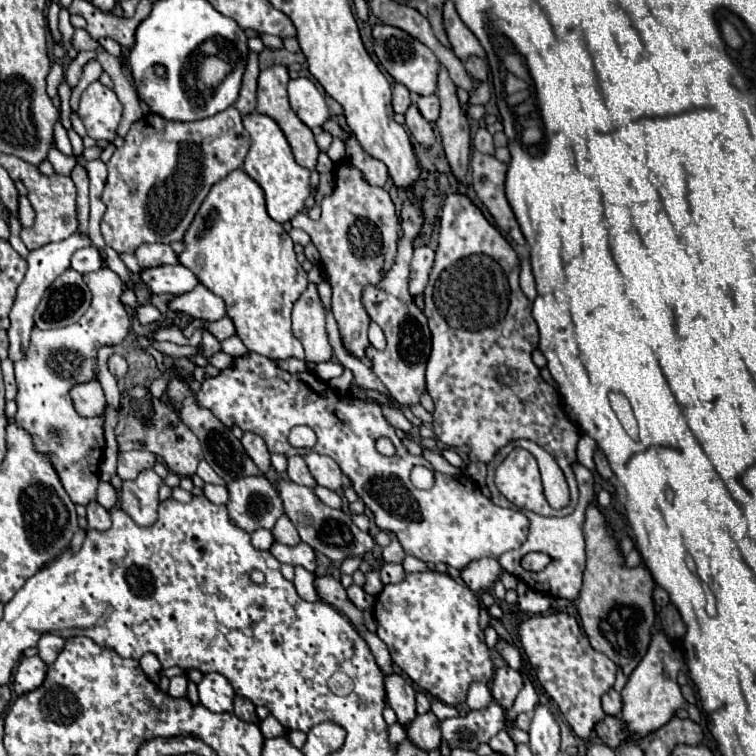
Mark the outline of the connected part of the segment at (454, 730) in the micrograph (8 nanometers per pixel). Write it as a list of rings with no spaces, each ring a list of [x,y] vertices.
[[[492,699],[488,707],[480,711],[470,711],[466,717],[444,719],[440,723],[442,739],[450,743],[450,749],[462,747],[474,751],[478,743],[488,743],[490,737],[494,737],[504,727],[504,719],[506,713],[502,705]]]

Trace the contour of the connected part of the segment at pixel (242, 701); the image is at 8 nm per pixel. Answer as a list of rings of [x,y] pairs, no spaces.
[[[236,697],[234,699],[234,713],[236,717],[240,717],[242,721],[248,721],[248,723],[260,723],[256,713],[254,713],[254,703],[252,701],[246,701],[246,697]]]

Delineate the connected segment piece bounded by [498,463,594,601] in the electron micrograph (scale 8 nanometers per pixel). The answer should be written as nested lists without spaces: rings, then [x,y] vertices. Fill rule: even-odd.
[[[574,463],[572,471],[574,471],[576,479],[580,481],[578,483],[578,487],[580,487],[580,501],[578,501],[578,507],[574,509],[574,513],[568,515],[568,517],[542,517],[542,515],[536,515],[532,511],[522,511],[528,517],[528,521],[530,521],[528,539],[522,543],[520,549],[502,553],[502,557],[498,557],[498,563],[502,565],[502,569],[512,573],[516,579],[524,581],[530,589],[534,589],[538,593],[546,593],[548,597],[554,597],[554,599],[568,599],[568,601],[574,601],[578,597],[578,593],[580,593],[584,559],[586,559],[586,555],[584,555],[582,523],[584,523],[584,511],[586,511],[588,503],[594,501],[592,473],[586,467],[582,467],[580,463]],[[526,553],[546,553],[552,561],[542,571],[538,571],[538,573],[524,571],[520,561],[522,561],[522,557]]]

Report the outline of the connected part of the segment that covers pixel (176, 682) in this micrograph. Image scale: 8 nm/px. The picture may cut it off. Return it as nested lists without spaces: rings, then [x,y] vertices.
[[[186,675],[172,677],[172,679],[170,679],[170,695],[172,695],[172,697],[184,697],[184,695],[186,695],[186,685],[188,685]]]

